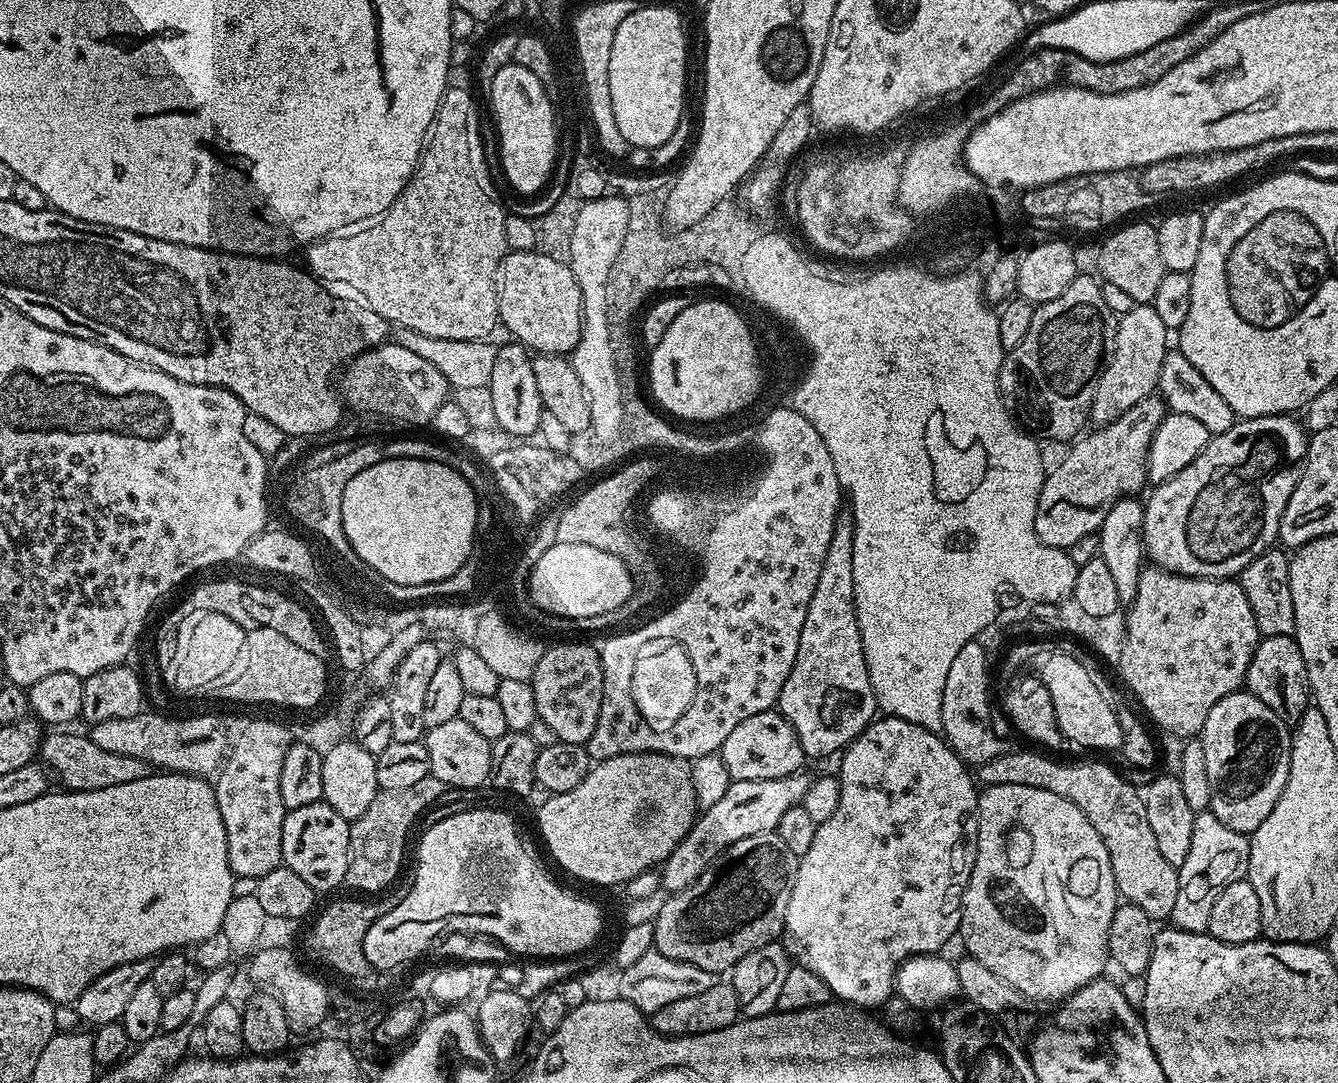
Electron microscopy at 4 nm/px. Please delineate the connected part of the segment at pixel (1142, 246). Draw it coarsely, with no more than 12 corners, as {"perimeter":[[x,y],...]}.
{"perimeter":[[1156,224],[1105,235],[1095,271],[1151,304],[1166,271]]}

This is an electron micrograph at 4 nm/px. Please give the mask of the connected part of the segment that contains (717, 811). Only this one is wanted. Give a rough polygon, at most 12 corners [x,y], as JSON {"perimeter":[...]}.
{"perimeter":[[809,777],[733,780],[659,869],[681,892],[734,842],[775,832]]}

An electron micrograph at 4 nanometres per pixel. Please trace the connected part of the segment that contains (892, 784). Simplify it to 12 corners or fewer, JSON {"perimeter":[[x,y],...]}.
{"perimeter":[[881,715],[839,757],[782,943],[873,1010],[944,950],[978,784]]}

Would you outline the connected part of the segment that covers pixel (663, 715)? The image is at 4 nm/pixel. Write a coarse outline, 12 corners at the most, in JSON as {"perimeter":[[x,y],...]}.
{"perimeter":[[683,644],[641,651],[632,700],[653,728],[690,710],[694,662]]}

